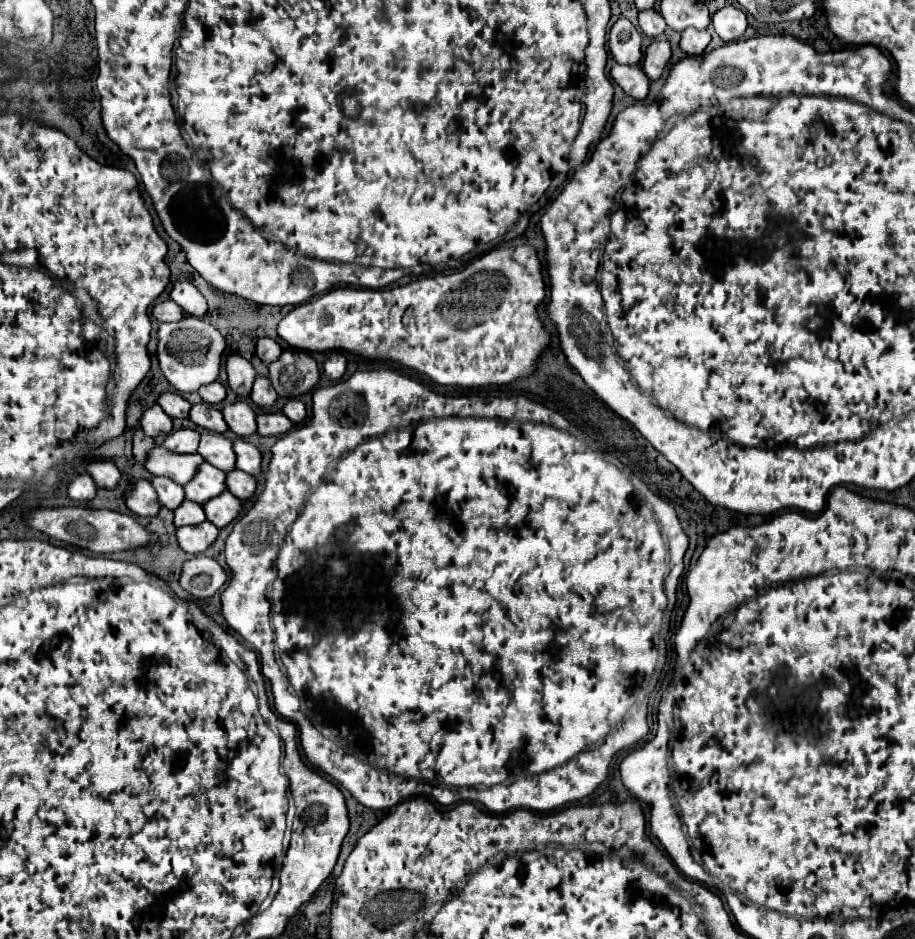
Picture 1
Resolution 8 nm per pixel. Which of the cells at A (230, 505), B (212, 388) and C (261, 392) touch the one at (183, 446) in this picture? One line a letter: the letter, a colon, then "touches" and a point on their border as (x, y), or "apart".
A: apart
B: apart
C: apart

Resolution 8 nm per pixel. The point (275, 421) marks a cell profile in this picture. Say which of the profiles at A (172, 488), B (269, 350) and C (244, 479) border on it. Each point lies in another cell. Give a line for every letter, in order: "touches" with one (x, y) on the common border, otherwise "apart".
A: apart
B: apart
C: apart

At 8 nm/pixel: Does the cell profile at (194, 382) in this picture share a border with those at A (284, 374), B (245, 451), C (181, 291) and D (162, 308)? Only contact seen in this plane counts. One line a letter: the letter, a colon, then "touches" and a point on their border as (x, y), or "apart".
A: apart
B: apart
C: touches (193, 315)
D: touches (174, 320)

